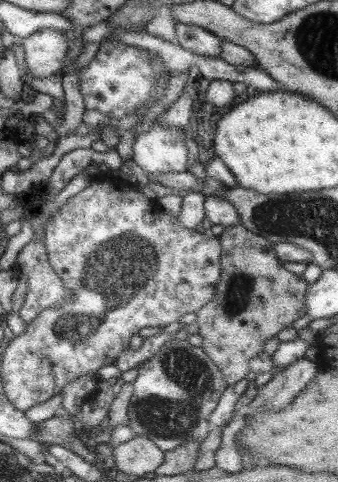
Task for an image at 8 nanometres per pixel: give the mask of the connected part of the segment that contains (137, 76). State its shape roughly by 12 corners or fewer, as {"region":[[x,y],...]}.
{"region":[[99,42],[79,72],[84,109],[121,118],[162,76],[148,52]]}

